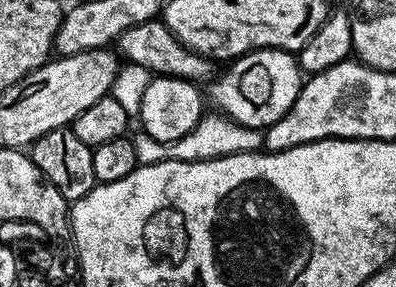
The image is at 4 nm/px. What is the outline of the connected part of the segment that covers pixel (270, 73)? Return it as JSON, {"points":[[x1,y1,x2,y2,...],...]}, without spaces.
{"points":[[258,48,236,57,229,68,229,72,215,77,212,100,223,115,247,128,267,130,284,117,300,93,302,73,297,57,280,48]]}

